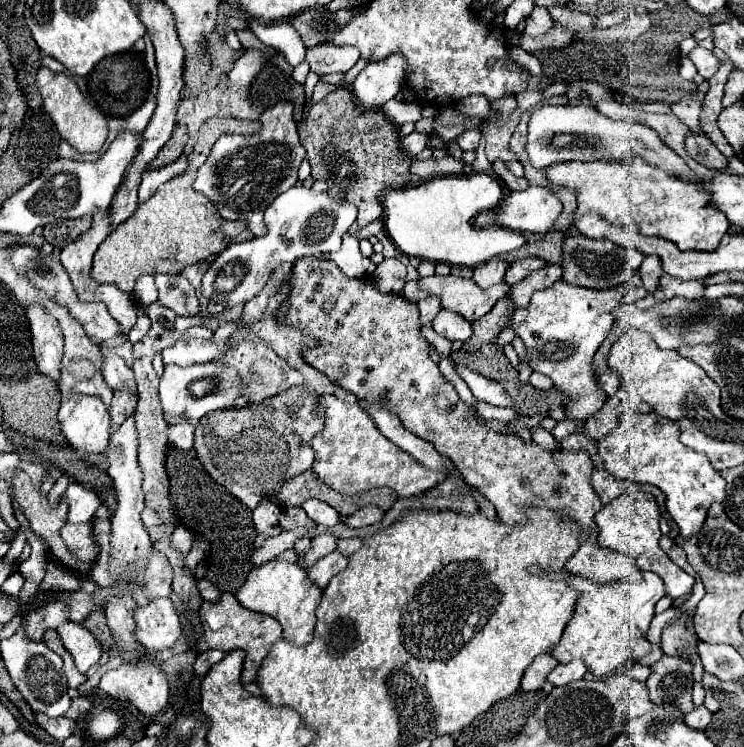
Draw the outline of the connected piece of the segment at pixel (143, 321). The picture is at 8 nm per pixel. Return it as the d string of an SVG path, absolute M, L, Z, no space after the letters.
M147 316L139 317L135 325L127 335L128 340L133 344L136 343L142 338L142 336L146 335L146 332L148 332L150 327L151 327L151 320L149 319L149 317Z

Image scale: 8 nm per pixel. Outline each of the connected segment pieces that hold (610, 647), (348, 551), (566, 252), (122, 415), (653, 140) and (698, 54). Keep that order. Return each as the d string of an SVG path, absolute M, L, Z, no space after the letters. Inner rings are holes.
M565 573L565 581L579 591L579 599L575 601L573 617L569 619L561 641L551 649L551 655L559 663L569 663L575 659L585 661L587 669L595 677L605 677L615 669L623 667L629 659L635 643L637 643L637 613L641 607L653 599L657 591L661 591L661 579L653 573L645 573L641 583L633 583L627 579L609 581L609 583L595 583L587 577Z
M353 537L353 539L339 539L339 541L337 541L337 551L341 551L343 555L353 555L361 545L363 545L363 541L361 541L359 537Z
M565 231L565 243L563 243L563 281L591 287L591 289L607 289L621 283L627 283L635 271L639 269L643 261L643 253L629 247L619 247L607 239L591 239L581 233Z
M113 391L113 401L109 405L113 429L117 429L131 415L135 403L137 403L137 395L131 395L131 391Z
M543 105L531 113L529 119L529 129L527 129L527 155L529 161L535 169L545 169L553 163L559 161L591 161L591 159L629 159L631 155L641 155L647 159L647 163L671 171L671 173L681 173L681 175L695 175L695 171L689 169L689 165L675 153L671 151L659 135L645 127L645 125L635 125L627 121L613 121L605 115L601 115L593 105ZM567 133L571 135L571 143L565 147L553 147L551 141L555 135Z
M695 47L689 53L689 59L695 63L695 67L697 67L697 71L699 71L699 75L703 79L711 79L715 75L717 67L719 67L719 59L711 51L707 51L703 47Z

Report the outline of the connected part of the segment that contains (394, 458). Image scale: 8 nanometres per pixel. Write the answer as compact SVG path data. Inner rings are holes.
M319 395L319 403L325 407L325 427L311 439L311 447L315 451L311 469L327 485L335 487L335 491L361 493L373 487L389 487L399 497L413 497L437 487L447 477L445 471L431 471L423 467L407 451L387 441L357 399Z

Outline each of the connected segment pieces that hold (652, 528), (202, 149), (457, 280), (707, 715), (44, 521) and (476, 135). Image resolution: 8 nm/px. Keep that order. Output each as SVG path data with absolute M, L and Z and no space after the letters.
M637 491L637 493L623 493L619 497L615 497L609 505L605 505L597 515L595 515L595 523L599 527L599 535L597 535L597 543L601 547L609 547L613 551L625 553L629 555L637 567L641 571L655 571L663 583L665 583L665 593L671 599L677 597L687 597L691 595L693 589L693 577L687 575L683 569L679 569L659 547L659 509L655 503L655 497L651 493L645 491Z
M221 117L205 121L199 129L199 139L193 153L189 155L189 167L185 169L185 173L169 179L151 199L139 203L137 211L127 221L113 229L113 233L99 245L95 253L91 277L99 283L115 283L123 291L133 291L135 281L141 275L181 273L181 269L185 269L187 265L223 251L227 243L231 243L241 231L247 229L247 223L223 219L215 203L193 189L193 181L199 165L205 163L209 149L223 133L257 133L259 129L259 121Z
M433 275L419 277L419 289L441 299L441 307L463 315L467 321L475 321L489 313L497 299L509 293L507 283L499 283L489 289L481 289L473 279L463 279L457 275Z
M697 707L693 709L691 713L687 713L683 717L683 723L689 727L689 729L697 729L697 731L703 731L707 727L707 723L711 721L711 711L707 711L705 707Z
M15 471L13 489L15 489L17 503L21 505L25 517L31 523L31 529L37 535L41 535L41 539L47 541L49 551L69 569L89 571L91 563L79 563L79 559L75 559L71 555L71 551L67 551L67 547L63 547L63 539L59 537L61 527L67 523L67 507L63 507L63 503L59 503L53 509L47 503L47 497L41 497L41 493L33 487L29 475L23 471Z
M467 129L467 131L463 131L459 137L455 137L455 143L457 143L463 151L473 151L473 149L477 149L479 139L481 139L479 129Z

